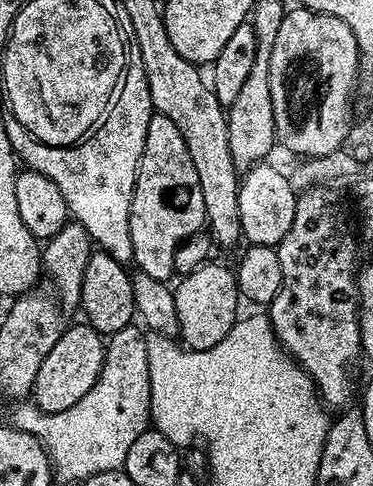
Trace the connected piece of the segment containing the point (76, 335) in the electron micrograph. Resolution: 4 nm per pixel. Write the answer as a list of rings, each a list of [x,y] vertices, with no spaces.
[[[70,324],[66,328],[59,343],[55,343],[47,359],[43,359],[39,375],[35,375],[31,401],[44,413],[67,411],[67,407],[75,407],[75,403],[79,403],[79,399],[83,399],[83,395],[87,395],[87,391],[91,391],[101,377],[101,369],[105,365],[106,338],[89,324],[80,324]]]

